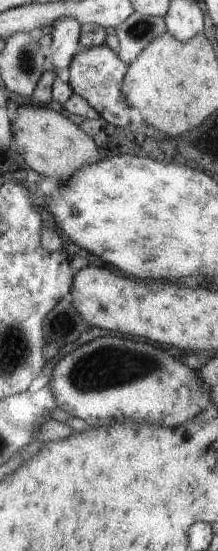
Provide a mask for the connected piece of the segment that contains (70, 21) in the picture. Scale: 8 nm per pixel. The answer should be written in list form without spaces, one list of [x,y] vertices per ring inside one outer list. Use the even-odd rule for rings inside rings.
[[[62,17],[53,22],[53,42],[44,49],[45,57],[50,67],[54,67],[57,76],[66,76],[72,59],[81,51],[79,41],[81,35],[81,22],[74,17]]]

